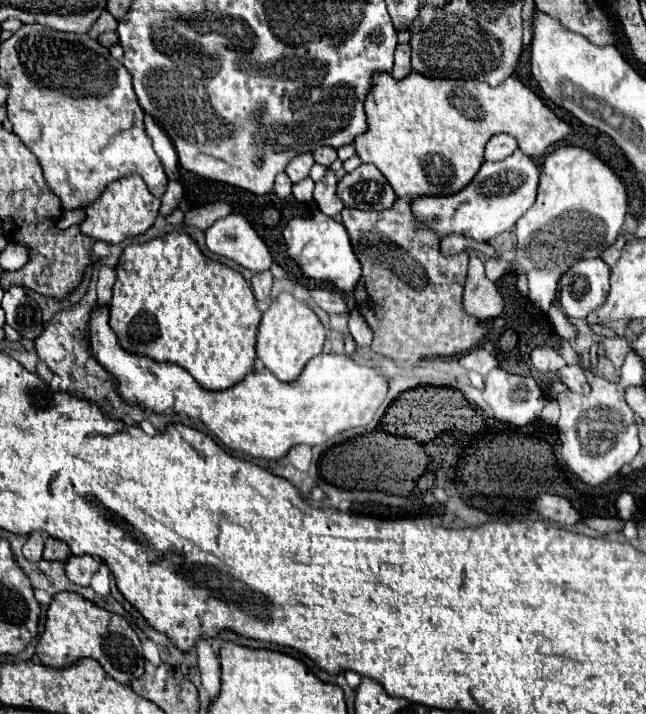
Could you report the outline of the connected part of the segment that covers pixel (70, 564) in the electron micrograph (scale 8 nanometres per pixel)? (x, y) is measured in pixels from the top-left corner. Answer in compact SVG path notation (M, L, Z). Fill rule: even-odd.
M72 555L68 561L66 561L66 575L72 583L76 585L90 585L90 579L92 575L98 571L100 563L96 559L92 559L92 555Z

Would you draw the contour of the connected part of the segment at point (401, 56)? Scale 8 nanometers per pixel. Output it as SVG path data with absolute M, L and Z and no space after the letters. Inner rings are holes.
M402 43L396 47L396 53L394 53L394 67L392 67L392 77L394 79L402 79L406 77L412 67L410 67L410 43Z

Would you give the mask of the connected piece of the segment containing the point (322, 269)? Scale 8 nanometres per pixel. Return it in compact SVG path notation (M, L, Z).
M316 211L310 217L294 217L286 229L286 247L288 255L302 267L302 271L318 281L332 281L342 291L354 291L362 275L362 265L356 259L348 231L342 223L326 217L322 211Z

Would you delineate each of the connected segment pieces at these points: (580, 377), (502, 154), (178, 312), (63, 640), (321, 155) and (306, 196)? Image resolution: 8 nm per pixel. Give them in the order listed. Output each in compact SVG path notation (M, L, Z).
M568 365L564 369L560 369L560 381L574 393L580 393L580 395L588 395L590 387L586 383L586 377L584 377L584 371L580 369L580 365Z
M496 135L486 143L486 151L484 151L484 161L500 161L506 159L508 155L512 155L516 151L516 139L512 139L510 135Z
M172 231L168 235L162 235L162 237L156 237L148 243L142 243L142 245L128 245L118 261L118 267L116 267L116 283L114 283L114 295L112 295L112 301L110 301L110 327L114 329L114 333L118 335L118 341L120 345L130 351L130 353L138 353L138 355L148 355L152 357L154 361L168 361L168 363L176 363L180 367L184 367L202 387L210 389L210 391L220 391L220 389L228 389L230 385L234 385L236 381L240 381L246 373L250 373L252 369L252 363L256 359L256 353L254 353L254 341L256 341L256 329L258 329L258 321L260 321L260 311L256 309L256 301L254 301L254 295L252 295L252 289L250 285L246 283L246 279L230 269L228 265L220 263L220 261L212 261L210 257L206 257L198 243L194 241L194 237L186 231Z
M68 591L54 595L46 609L44 633L36 645L36 657L48 667L68 667L82 657L90 657L96 659L110 677L124 685L144 671L140 639L128 621L116 613L108 613L78 593Z
M320 147L320 149L314 151L314 161L324 165L324 167L330 167L336 159L338 159L336 149L332 149L332 147Z
M306 177L300 183L294 183L294 187L292 187L292 195L300 203L310 203L312 201L312 191L314 191L314 181L310 177Z

